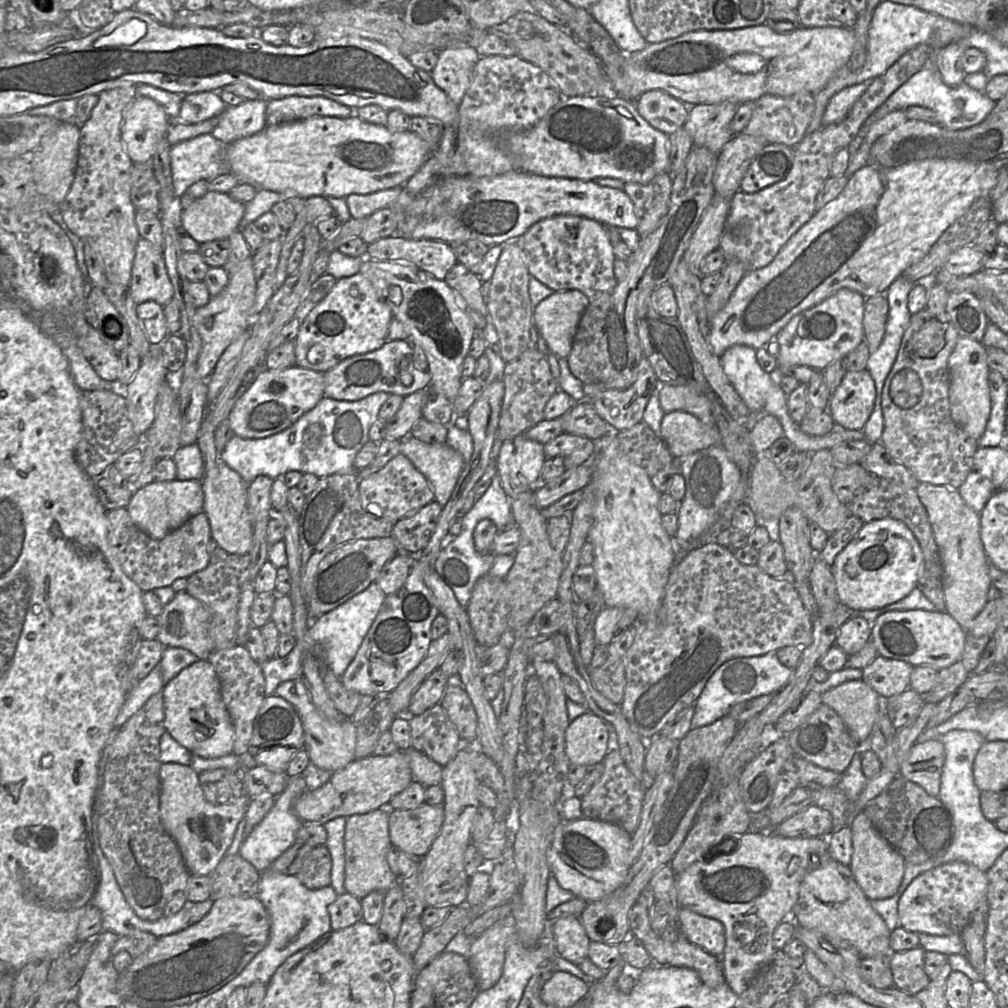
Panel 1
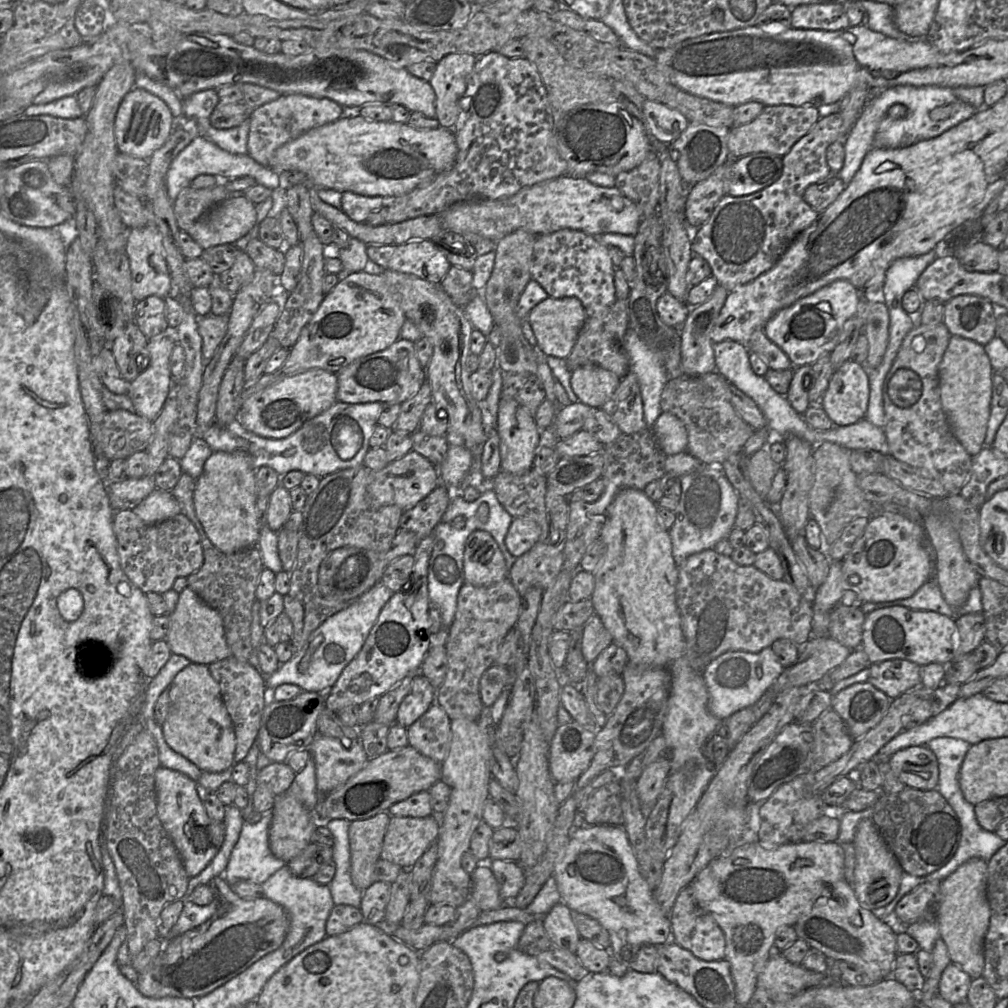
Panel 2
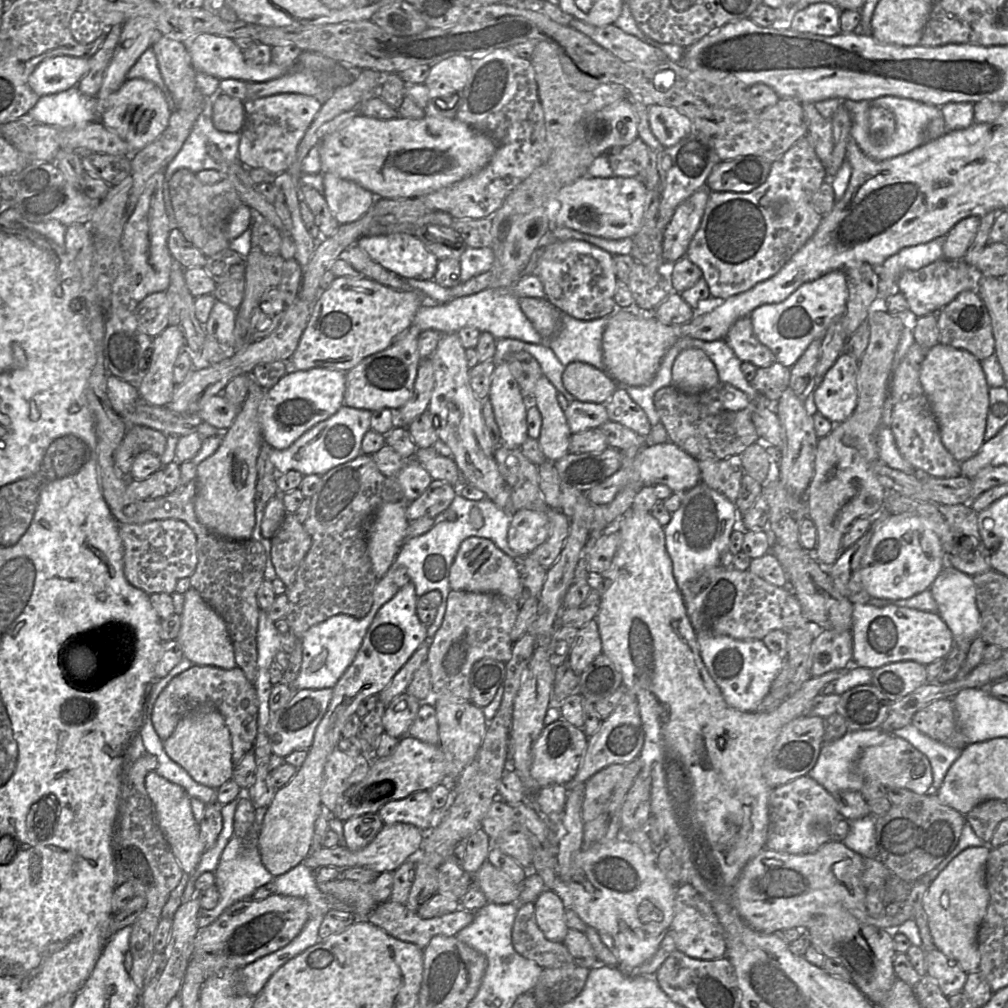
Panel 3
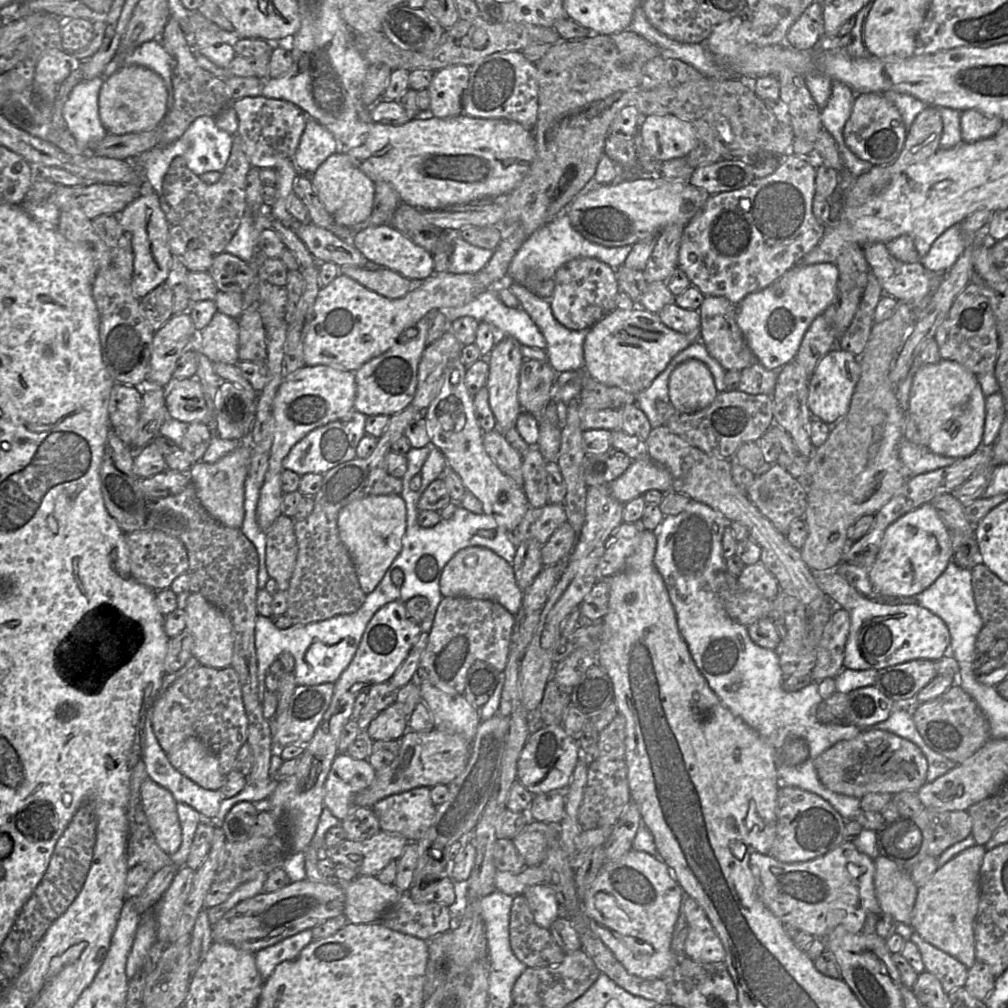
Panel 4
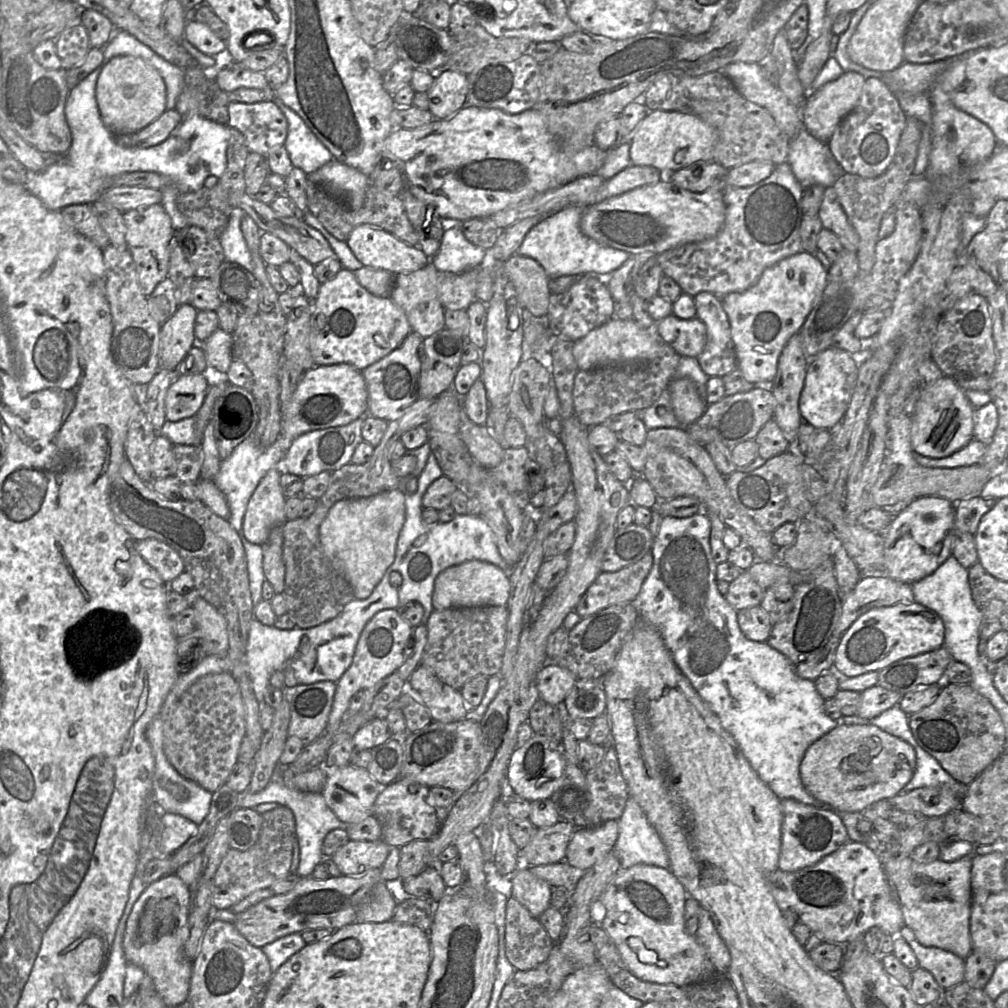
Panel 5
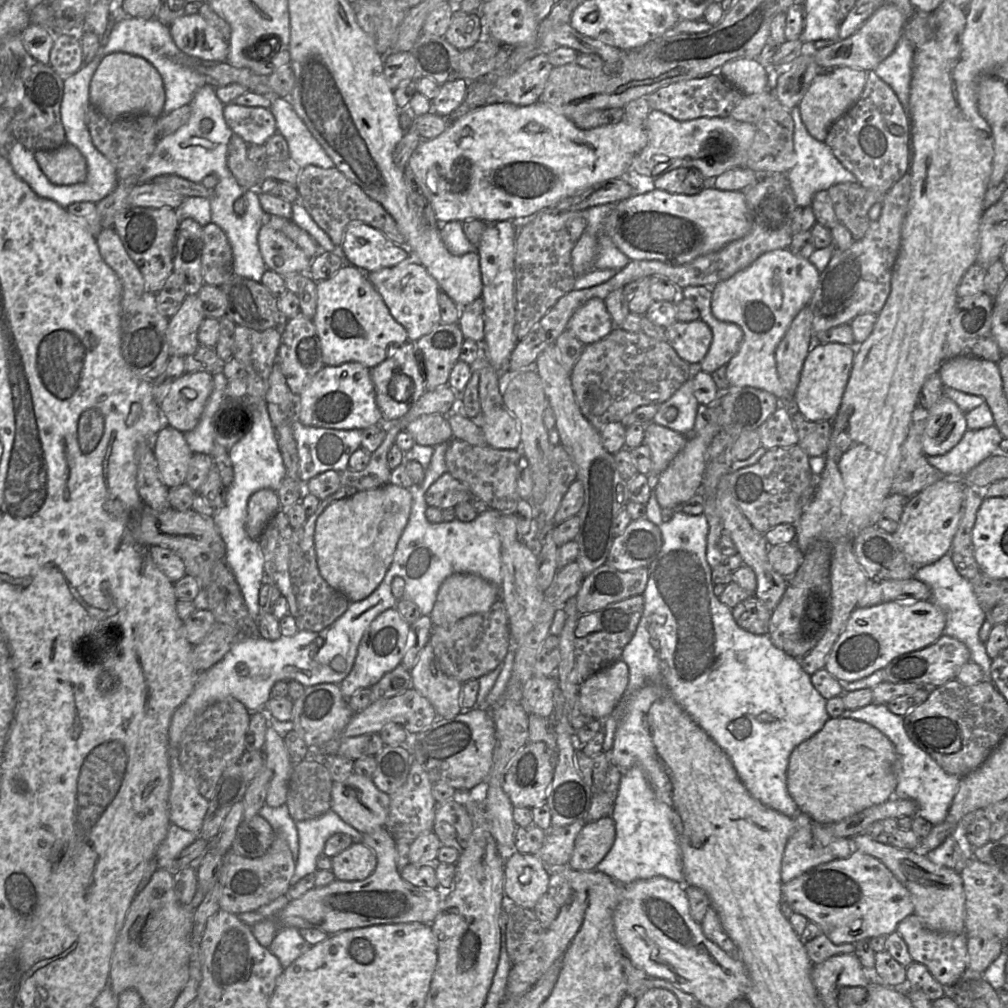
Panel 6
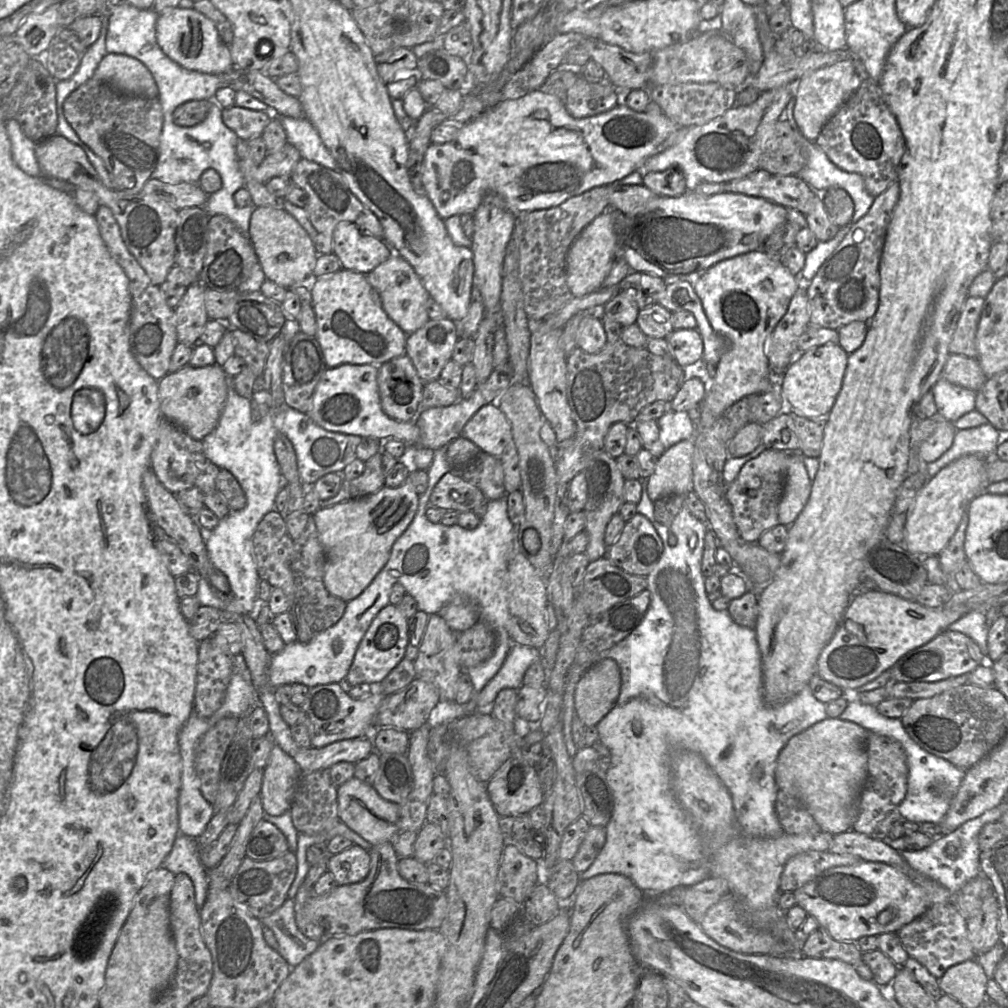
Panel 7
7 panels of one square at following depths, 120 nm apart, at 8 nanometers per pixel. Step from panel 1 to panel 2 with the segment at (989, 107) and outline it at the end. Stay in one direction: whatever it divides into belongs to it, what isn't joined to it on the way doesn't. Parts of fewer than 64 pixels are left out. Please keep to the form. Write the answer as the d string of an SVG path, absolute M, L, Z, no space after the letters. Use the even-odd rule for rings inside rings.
M900 85L881 91L869 98L858 120L844 139L844 163L837 175L848 185L860 168L868 151L874 148L906 148L921 141L932 139L957 126L976 114L980 109L959 100L953 89L938 86L914 87ZM895 104L904 105L908 113L902 119L887 117L889 108ZM954 106L953 113L945 120L933 121L930 112L938 107Z

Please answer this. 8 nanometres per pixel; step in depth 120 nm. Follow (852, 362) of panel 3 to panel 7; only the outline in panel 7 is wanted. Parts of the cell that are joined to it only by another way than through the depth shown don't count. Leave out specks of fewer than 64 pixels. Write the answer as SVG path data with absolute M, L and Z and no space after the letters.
M838 343L813 347L786 370L781 378L781 392L803 416L814 419L828 416L842 389L849 354Z

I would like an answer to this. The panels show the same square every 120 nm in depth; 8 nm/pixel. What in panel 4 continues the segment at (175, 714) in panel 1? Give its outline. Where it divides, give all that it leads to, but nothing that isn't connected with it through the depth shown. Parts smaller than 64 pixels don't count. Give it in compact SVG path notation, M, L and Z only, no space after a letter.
M188 737L175 752L171 752L167 756L176 770L205 789L219 790L226 780L216 754L196 737Z

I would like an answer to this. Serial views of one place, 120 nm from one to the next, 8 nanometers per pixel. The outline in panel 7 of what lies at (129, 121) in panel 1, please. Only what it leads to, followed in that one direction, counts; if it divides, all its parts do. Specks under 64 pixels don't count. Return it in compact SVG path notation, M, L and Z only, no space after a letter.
M106 54L92 78L126 95L158 98L158 87L148 68L139 60L124 54Z

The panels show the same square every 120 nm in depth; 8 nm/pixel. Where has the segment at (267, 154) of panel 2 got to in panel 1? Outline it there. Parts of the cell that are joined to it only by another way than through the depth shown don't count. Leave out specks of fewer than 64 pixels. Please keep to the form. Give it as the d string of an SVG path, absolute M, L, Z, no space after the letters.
M288 96L271 99L266 106L266 126L304 120L314 116L347 118L354 109L323 96Z

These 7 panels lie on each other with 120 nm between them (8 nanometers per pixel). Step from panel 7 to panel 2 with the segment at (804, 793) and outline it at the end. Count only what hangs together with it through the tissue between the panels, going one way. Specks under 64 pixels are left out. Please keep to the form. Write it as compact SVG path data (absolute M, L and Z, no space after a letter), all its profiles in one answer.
M927 746L901 749L888 759L890 767L905 786L919 790L934 790L938 784L938 762Z

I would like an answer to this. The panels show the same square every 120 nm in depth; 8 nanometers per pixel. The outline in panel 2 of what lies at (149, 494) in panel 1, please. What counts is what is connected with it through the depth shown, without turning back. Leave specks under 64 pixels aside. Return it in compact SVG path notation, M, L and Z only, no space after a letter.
M155 489L133 512L148 524L157 524L181 513L181 507L171 491Z

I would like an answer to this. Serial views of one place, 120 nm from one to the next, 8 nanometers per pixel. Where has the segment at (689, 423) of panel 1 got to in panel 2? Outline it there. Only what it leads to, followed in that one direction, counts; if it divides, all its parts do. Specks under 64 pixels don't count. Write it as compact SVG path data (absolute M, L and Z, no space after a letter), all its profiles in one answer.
M663 412L653 425L652 432L659 448L666 456L687 451L686 427L674 414Z

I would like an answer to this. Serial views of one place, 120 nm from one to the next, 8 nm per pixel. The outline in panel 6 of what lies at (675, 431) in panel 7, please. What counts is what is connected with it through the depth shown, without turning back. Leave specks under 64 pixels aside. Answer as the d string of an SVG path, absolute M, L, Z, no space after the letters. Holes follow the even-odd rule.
M691 376L667 401L658 405L658 410L664 410L659 425L687 436L693 433L700 405L693 394L693 385ZM670 407L677 409L677 417L672 422L665 419L666 410Z

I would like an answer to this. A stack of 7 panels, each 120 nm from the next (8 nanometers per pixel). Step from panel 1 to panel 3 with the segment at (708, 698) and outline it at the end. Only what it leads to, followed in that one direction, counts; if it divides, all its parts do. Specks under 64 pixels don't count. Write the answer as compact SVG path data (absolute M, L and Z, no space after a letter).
M696 634L701 659L725 702L741 711L755 712L770 693L771 685L785 660L768 650L762 640L736 640L727 636Z

